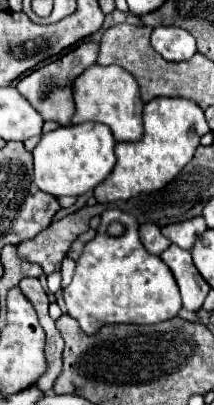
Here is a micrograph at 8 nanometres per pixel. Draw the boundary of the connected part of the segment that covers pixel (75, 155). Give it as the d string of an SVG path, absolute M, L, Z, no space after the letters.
M97 122L61 126L41 136L33 150L35 160L35 184L39 190L53 196L81 196L101 184L115 166L111 128Z

